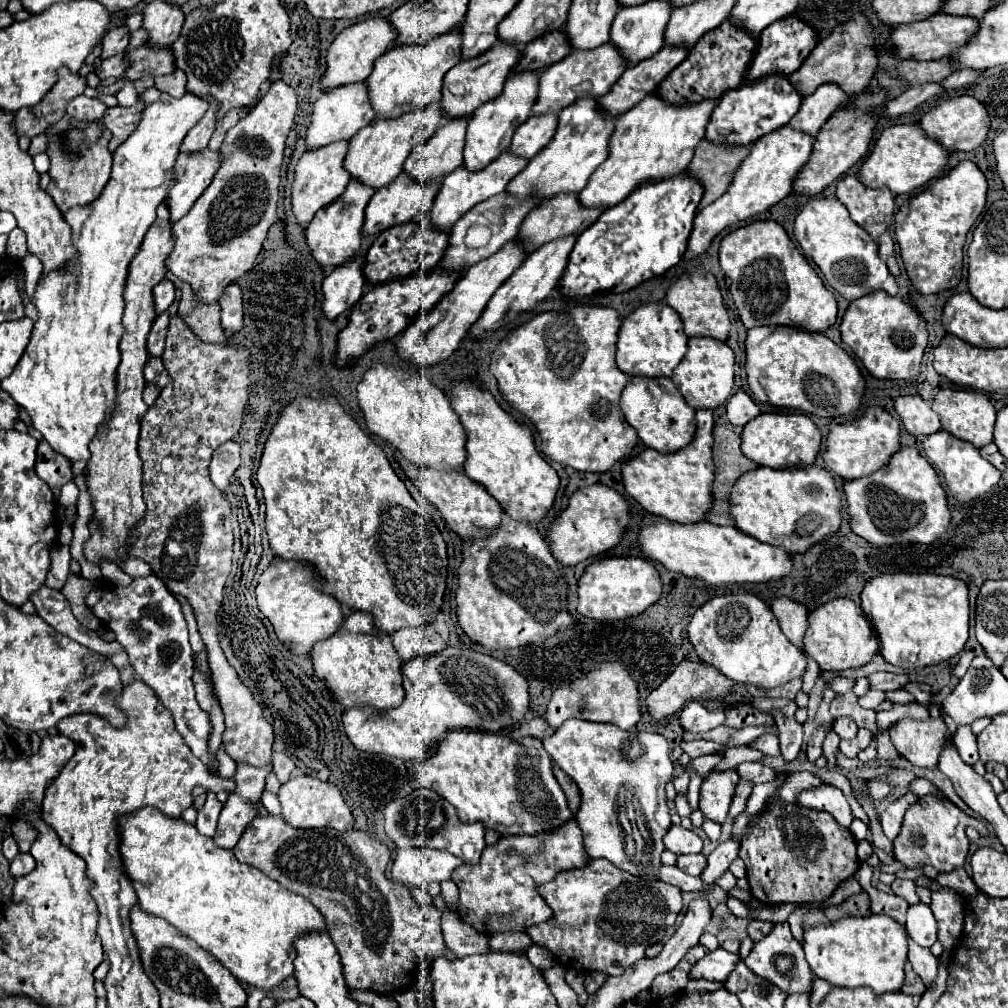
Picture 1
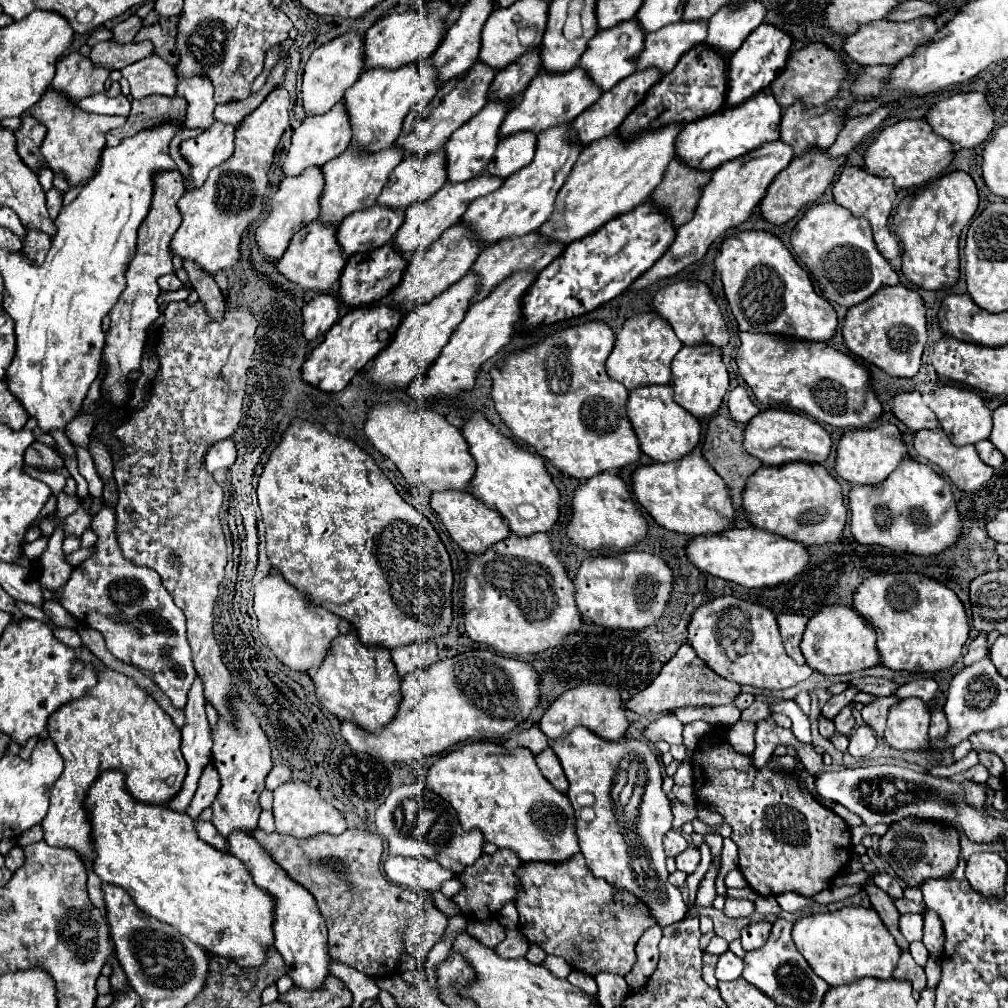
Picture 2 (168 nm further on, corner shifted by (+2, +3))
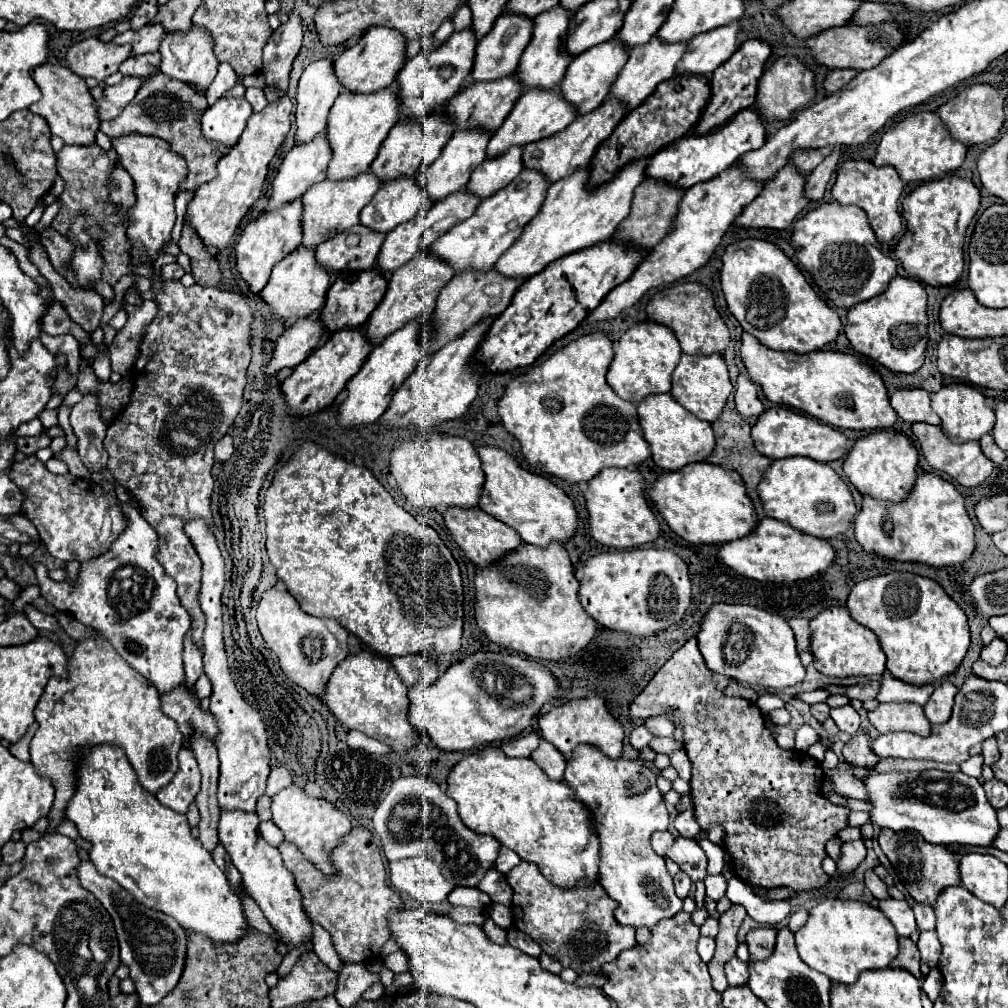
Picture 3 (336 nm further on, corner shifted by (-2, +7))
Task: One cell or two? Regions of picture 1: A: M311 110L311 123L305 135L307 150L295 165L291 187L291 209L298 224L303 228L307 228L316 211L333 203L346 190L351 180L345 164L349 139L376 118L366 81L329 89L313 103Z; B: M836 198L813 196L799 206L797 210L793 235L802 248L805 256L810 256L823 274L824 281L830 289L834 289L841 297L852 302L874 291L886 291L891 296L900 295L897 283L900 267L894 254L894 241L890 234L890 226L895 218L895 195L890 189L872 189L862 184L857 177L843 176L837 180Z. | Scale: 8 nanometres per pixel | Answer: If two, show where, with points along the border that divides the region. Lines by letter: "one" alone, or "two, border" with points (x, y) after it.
A: two, border (348, 140), (336, 140), (307, 150)
B: two, border (836, 198), (844, 205), (849, 216), (875, 242), (878, 256), (889, 272), (896, 278)

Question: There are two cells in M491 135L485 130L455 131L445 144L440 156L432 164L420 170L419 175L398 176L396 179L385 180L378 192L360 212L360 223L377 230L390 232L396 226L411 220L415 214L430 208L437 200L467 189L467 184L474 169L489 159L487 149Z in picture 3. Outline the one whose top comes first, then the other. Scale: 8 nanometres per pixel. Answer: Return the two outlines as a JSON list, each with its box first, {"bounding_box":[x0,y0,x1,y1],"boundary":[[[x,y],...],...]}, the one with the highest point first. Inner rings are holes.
[{"bounding_box":[417,130,491,203],"boundary":[[[485,130],[455,131],[445,144],[440,156],[432,164],[420,170],[417,175],[417,183],[425,190],[429,200],[436,203],[437,200],[446,196],[467,189],[467,184],[474,169],[489,159],[487,149],[491,135]]]},{"bounding_box":[359,175,433,233],"boundary":[[[417,175],[398,176],[381,183],[378,192],[361,210],[359,221],[367,228],[387,233],[430,206],[433,202],[417,183]]]}]

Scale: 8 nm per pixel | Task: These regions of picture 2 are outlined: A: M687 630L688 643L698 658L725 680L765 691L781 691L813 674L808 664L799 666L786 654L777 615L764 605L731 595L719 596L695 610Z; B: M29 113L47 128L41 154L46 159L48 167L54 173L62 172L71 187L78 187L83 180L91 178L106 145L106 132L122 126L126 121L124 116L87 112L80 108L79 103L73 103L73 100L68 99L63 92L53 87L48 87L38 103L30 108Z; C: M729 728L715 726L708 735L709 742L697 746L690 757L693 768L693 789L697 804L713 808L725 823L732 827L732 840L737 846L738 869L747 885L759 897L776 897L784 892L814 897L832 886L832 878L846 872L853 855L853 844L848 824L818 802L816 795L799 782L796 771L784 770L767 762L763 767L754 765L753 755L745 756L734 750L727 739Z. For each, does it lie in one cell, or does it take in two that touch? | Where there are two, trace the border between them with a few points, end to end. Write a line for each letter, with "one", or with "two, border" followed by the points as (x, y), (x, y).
A: one
B: one
C: one

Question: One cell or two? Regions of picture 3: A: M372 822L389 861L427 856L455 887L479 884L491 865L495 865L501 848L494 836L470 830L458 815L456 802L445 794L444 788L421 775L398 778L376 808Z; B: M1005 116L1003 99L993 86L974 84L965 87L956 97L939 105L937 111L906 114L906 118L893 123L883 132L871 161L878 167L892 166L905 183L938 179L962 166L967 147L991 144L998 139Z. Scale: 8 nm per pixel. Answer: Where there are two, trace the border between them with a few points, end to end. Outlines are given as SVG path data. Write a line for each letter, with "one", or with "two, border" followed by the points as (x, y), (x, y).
A: one
B: two, border (937, 111), (945, 129), (966, 147)

